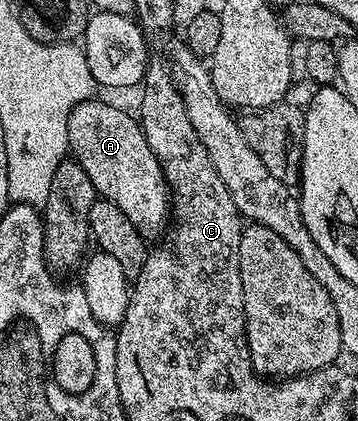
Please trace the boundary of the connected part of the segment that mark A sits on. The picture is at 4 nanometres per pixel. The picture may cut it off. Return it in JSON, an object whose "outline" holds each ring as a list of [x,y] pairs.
{"outline":[[[98,97],[90,98],[69,112],[68,151],[85,168],[89,180],[93,180],[99,198],[117,204],[145,240],[158,239],[169,222],[169,191],[161,164],[153,156],[149,140],[145,140],[138,117],[134,113],[126,114],[119,106],[99,101]]]}

